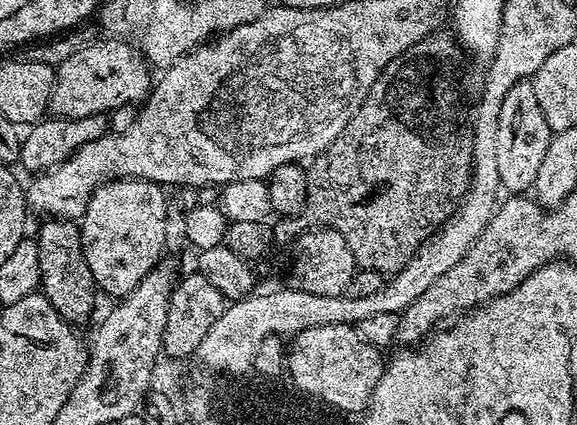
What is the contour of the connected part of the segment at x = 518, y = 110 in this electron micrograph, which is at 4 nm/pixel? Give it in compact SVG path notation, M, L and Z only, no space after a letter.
M531 82L514 85L514 89L510 89L506 97L502 97L502 109L498 109L498 129L494 142L498 177L505 192L508 190L508 193L528 193L535 188L538 169L546 158L546 149L553 134L546 125L546 117L542 117L542 105L538 105L538 97L534 97Z

